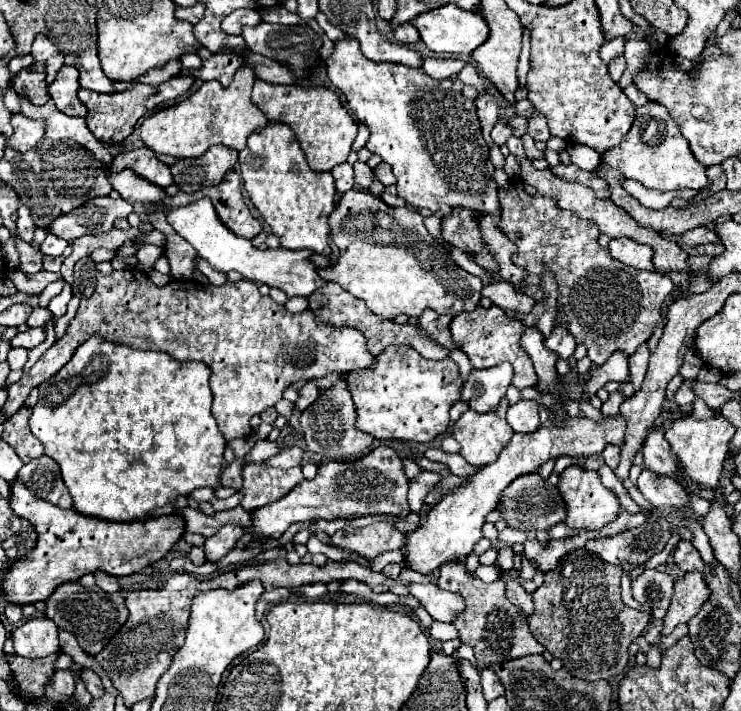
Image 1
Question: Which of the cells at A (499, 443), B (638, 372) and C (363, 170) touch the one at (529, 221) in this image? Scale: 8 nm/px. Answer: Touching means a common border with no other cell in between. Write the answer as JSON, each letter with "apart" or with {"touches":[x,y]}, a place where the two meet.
{"A":"apart","B":{"touches":[636,349]},"C":"apart"}

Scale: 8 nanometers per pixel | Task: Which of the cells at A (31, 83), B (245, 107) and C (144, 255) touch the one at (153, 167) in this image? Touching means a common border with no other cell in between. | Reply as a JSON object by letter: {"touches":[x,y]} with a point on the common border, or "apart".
{"A":"apart","B":{"touches":[149,148]},"C":"apart"}

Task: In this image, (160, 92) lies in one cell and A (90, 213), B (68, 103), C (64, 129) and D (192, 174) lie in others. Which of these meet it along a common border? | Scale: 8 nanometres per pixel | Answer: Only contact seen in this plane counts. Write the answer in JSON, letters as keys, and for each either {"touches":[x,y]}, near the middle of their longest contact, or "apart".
{"A":"apart","B":{"touches":[81,101]},"C":{"touches":[91,132]},"D":"apart"}

